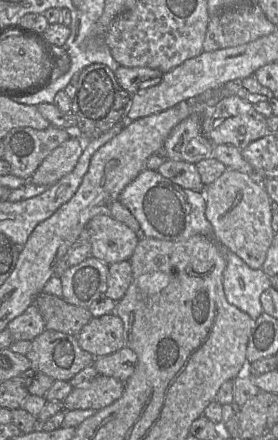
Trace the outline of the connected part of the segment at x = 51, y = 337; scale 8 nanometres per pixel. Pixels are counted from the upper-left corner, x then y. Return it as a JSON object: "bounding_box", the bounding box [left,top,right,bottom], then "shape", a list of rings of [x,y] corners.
{"bounding_box":[26,329,95,381],"shape":[[[48,329],[32,340],[26,357],[33,372],[42,372],[53,380],[66,381],[93,364],[95,359],[80,347],[76,336]]]}

